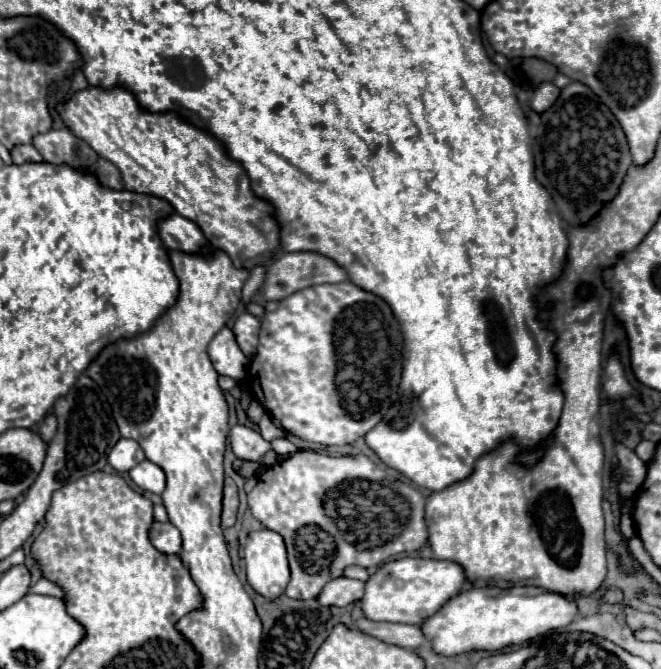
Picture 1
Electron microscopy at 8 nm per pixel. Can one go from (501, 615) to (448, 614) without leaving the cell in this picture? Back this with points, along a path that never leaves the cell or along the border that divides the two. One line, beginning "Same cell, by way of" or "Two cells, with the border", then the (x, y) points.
Same cell, by way of (499, 619)

